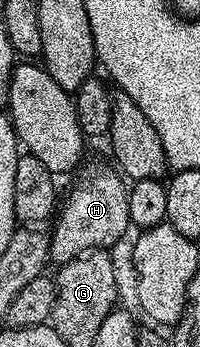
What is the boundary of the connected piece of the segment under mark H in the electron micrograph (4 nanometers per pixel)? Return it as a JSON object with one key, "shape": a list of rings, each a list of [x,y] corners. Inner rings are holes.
{"shape":[[[118,170],[99,171],[96,175],[91,175],[88,179],[83,179],[71,192],[67,195],[67,200],[62,200],[61,206],[57,211],[57,218],[54,220],[55,232],[49,235],[49,259],[52,264],[62,265],[73,261],[79,255],[84,255],[87,251],[96,249],[114,248],[114,243],[119,243],[126,233],[127,227],[132,226],[129,217],[129,190],[128,184],[125,182],[124,176]]]}

